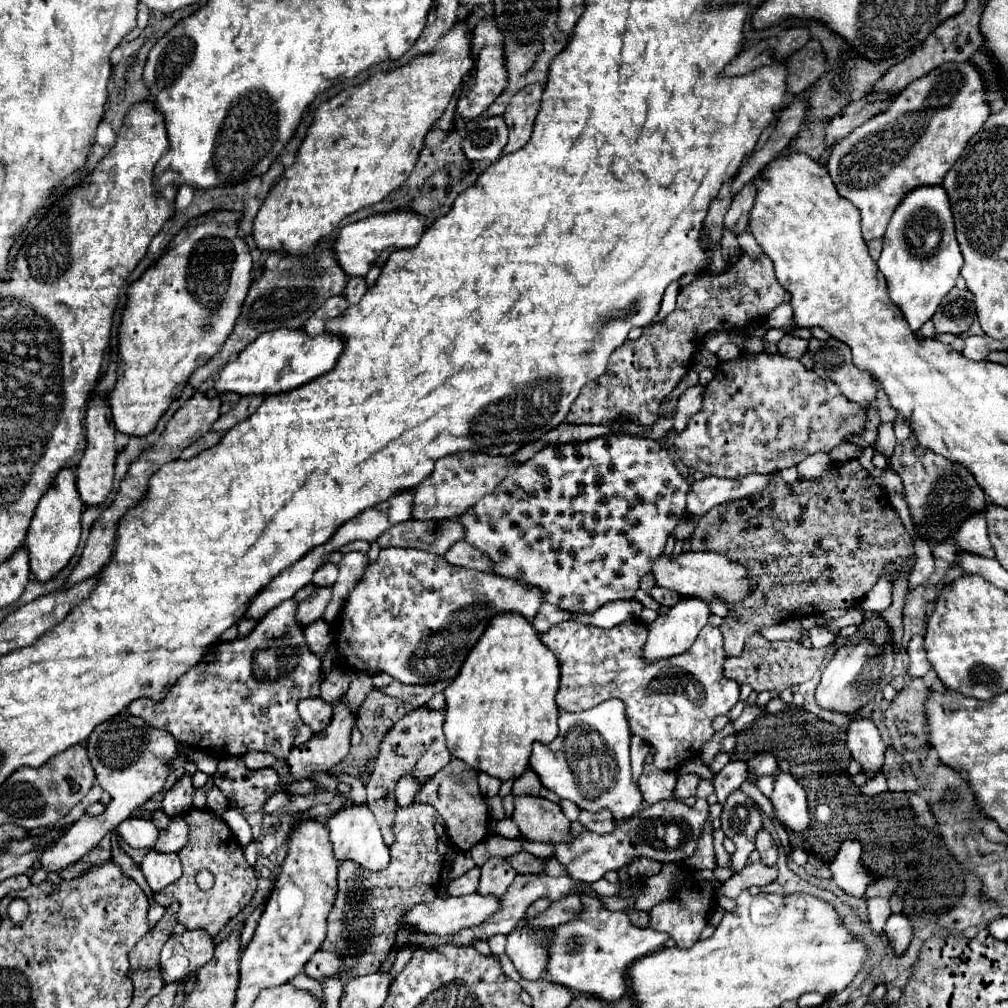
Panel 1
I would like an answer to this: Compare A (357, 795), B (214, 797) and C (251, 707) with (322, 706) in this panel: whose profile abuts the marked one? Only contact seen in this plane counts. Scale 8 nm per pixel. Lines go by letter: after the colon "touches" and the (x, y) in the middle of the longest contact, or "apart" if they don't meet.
A: apart
B: apart
C: touches (301, 716)

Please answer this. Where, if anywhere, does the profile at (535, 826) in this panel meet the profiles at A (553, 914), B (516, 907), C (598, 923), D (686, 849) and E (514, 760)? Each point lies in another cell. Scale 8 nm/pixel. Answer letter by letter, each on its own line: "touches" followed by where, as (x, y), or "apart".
A: apart
B: apart
C: apart
D: touches (565, 842)
E: apart

